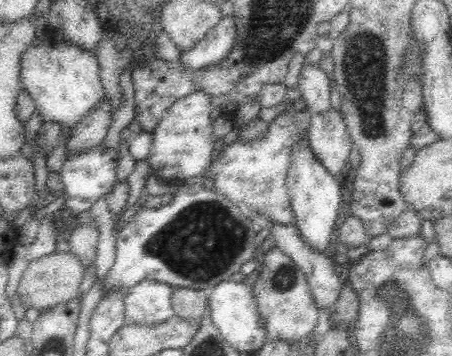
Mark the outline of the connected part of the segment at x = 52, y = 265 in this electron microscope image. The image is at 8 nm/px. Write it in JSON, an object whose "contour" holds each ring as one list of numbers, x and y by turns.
{"contour":[[55,252,29,262,27,268,23,270,17,290,22,305,26,310,33,307,43,311,59,302,67,302,69,298,79,293,78,288,83,282,83,274,85,274,85,268,70,252]]}

